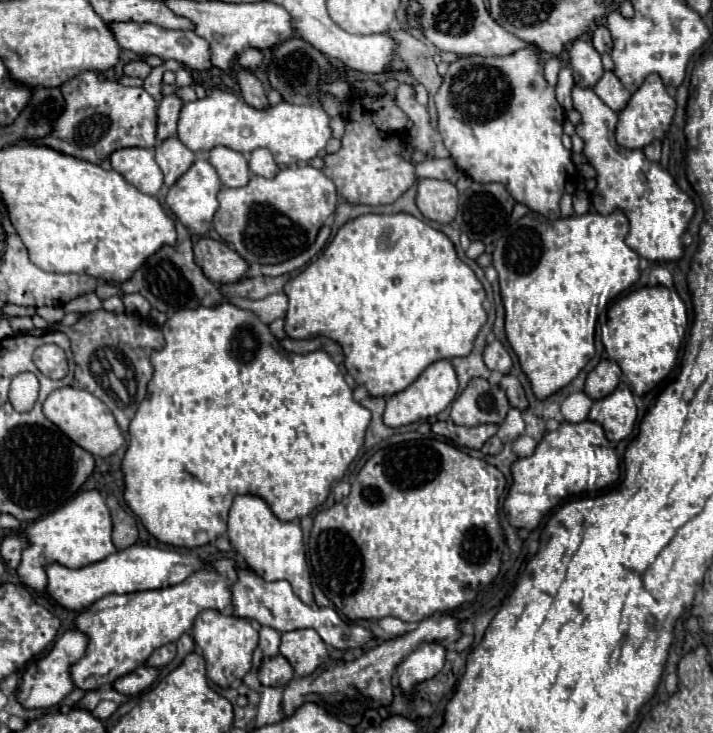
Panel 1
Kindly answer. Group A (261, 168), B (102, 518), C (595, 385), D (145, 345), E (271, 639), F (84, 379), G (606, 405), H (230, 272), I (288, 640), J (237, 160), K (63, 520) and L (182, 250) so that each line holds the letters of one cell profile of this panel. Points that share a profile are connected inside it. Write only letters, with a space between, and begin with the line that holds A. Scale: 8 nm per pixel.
A
B K
C
D F
E
G
H
I
J
L

